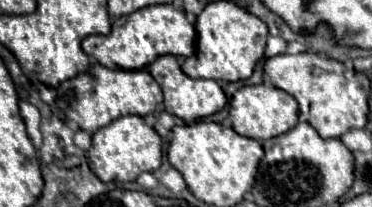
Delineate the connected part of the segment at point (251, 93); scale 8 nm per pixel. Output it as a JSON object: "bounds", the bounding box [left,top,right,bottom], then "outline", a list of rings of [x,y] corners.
{"bounds":[229,85,299,141],"outline":[[[271,85],[241,87],[233,95],[233,101],[229,105],[229,119],[233,123],[233,129],[239,135],[251,137],[251,139],[257,139],[257,141],[273,139],[277,135],[287,133],[289,129],[293,129],[297,125],[297,117],[299,117],[297,101],[289,93],[285,93],[283,89],[277,89],[277,87],[271,87]]]}

